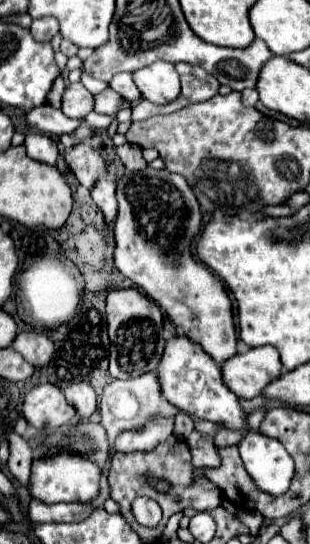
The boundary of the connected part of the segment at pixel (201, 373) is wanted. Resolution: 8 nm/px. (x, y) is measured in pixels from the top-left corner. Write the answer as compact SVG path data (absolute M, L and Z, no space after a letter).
M175 335L167 341L155 375L163 397L179 411L211 423L225 423L233 431L247 427L247 413L241 409L237 395L223 385L221 367L203 351L203 347L199 347L199 343L189 341L185 335Z

